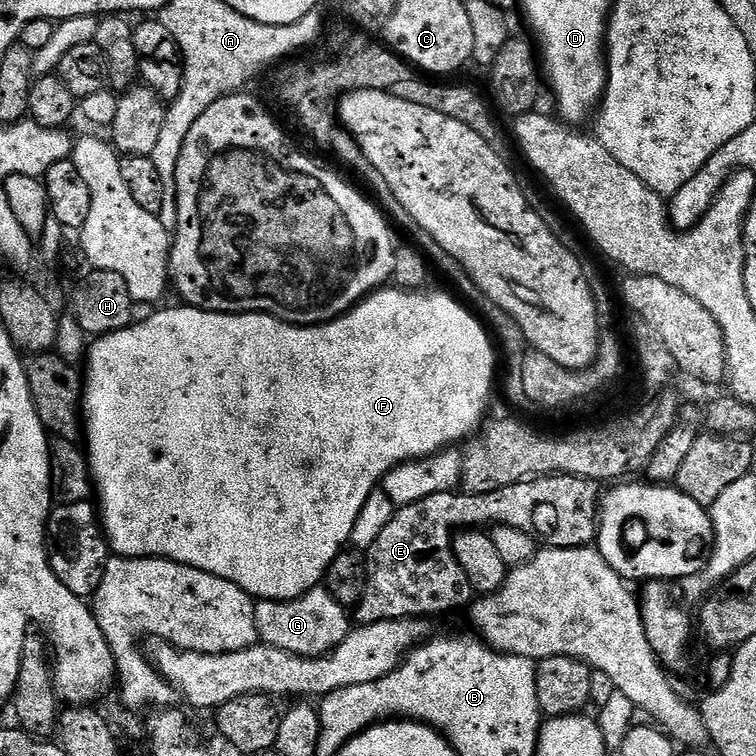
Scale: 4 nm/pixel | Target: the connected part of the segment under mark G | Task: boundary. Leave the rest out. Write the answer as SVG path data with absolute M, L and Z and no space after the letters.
M321 586L312 588L308 595L300 596L297 600L259 601L256 604L256 625L259 639L269 648L286 650L299 656L327 656L347 639L350 631L350 612L332 597L327 587Z

